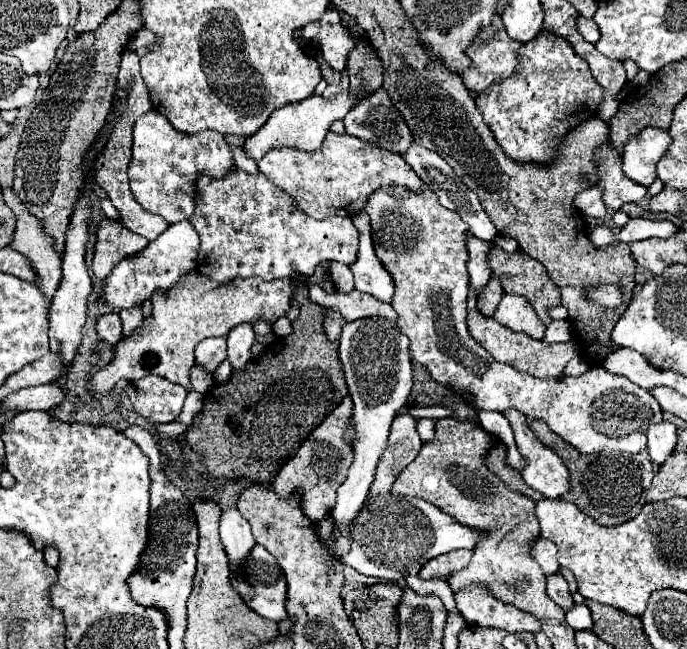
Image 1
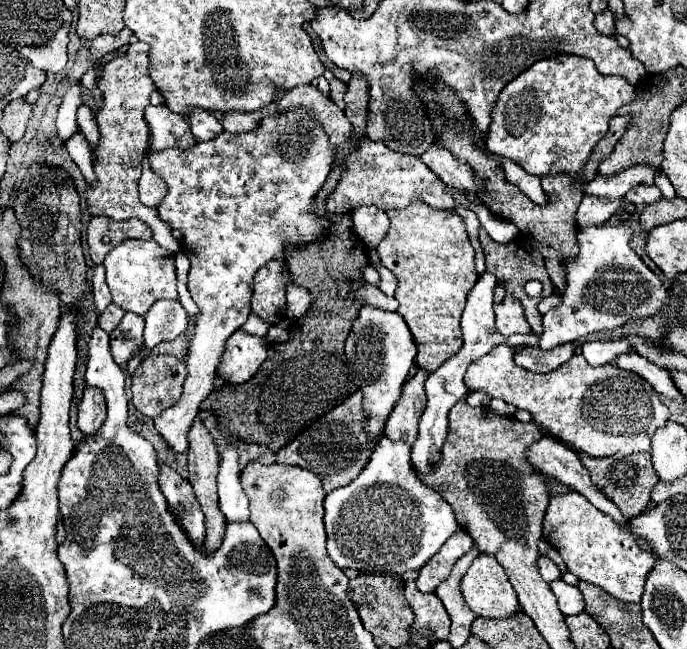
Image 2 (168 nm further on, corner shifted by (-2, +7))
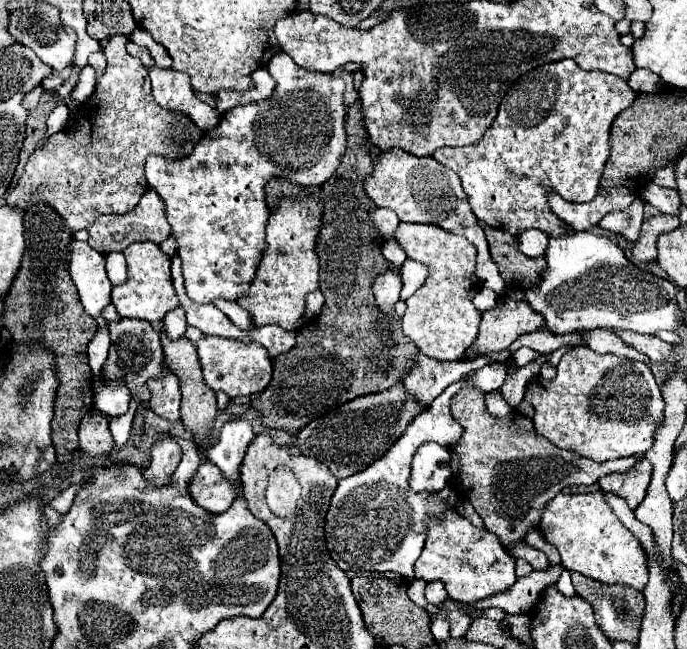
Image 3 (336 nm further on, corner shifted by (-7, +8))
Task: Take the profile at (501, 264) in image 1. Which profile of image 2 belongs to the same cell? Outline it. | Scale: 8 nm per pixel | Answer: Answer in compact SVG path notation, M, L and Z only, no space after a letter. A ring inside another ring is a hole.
M480 227L480 243L482 243L484 255L486 255L486 271L492 273L492 275L498 279L498 283L502 283L502 287L504 287L510 295L514 295L516 299L522 301L524 311L526 311L526 319L528 319L532 331L534 331L536 335L542 335L544 325L542 325L542 315L538 313L538 303L540 303L542 297L548 297L548 295L552 295L552 293L556 291L554 283L550 281L550 277L548 277L548 273L546 273L542 255L540 255L538 251L532 251L532 247L526 245L524 241L520 241L520 239L514 239L514 241L510 241L510 243L496 243L482 227ZM530 279L538 279L538 281L544 285L544 291L542 291L542 295L540 295L538 299L532 299L532 297L528 297L528 295L524 293L524 285L526 285L526 281L530 281Z

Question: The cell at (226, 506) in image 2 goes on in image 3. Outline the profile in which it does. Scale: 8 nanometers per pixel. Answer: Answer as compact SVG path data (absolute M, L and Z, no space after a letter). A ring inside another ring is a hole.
M235 418L223 424L219 442L215 442L211 448L203 450L203 456L211 462L215 462L227 478L239 480L239 466L245 456L245 450L249 442L253 440L253 428L249 420L245 418Z

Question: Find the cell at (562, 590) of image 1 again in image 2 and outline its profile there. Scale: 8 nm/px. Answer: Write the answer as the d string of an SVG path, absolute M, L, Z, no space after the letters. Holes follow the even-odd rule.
M540 557L538 559L538 569L540 569L540 575L544 577L546 583L552 583L552 581L560 581L560 569L556 567L556 563L552 563L552 559L548 557Z

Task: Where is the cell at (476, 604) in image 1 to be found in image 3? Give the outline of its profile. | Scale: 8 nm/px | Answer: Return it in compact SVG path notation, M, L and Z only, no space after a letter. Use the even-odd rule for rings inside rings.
M445 510L441 518L429 518L425 548L415 562L415 578L425 582L441 580L449 598L457 602L477 602L489 598L505 592L517 580L515 558L509 556L499 538L485 528L475 528L455 510Z

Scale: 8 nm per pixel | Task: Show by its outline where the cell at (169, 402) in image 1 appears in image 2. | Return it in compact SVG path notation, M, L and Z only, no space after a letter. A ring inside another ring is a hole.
M170 355L146 357L138 365L138 369L132 373L130 393L132 393L134 407L146 417L160 415L162 411L166 411L168 407L172 407L180 399L182 387L184 387L184 379L186 379L186 363L184 361L178 361L176 357L170 357Z

